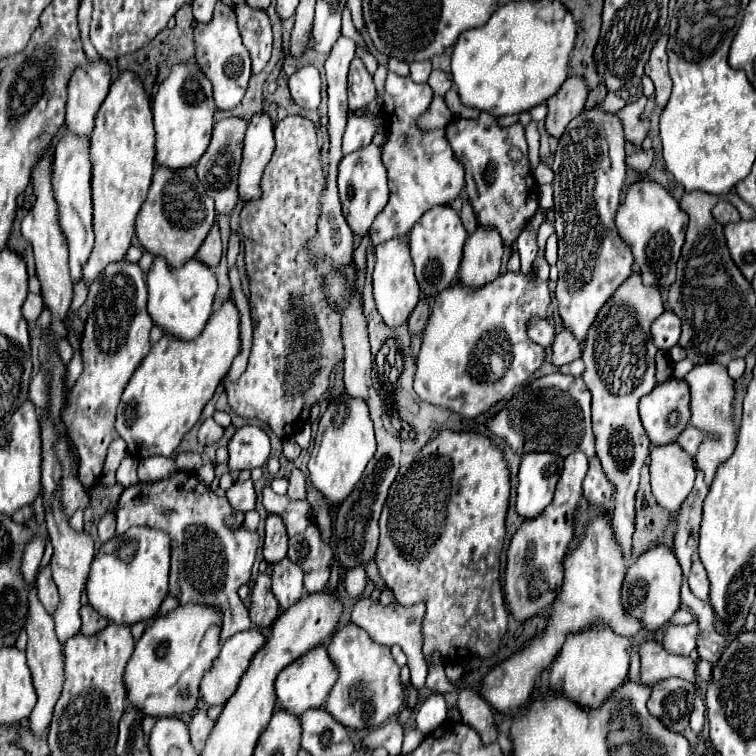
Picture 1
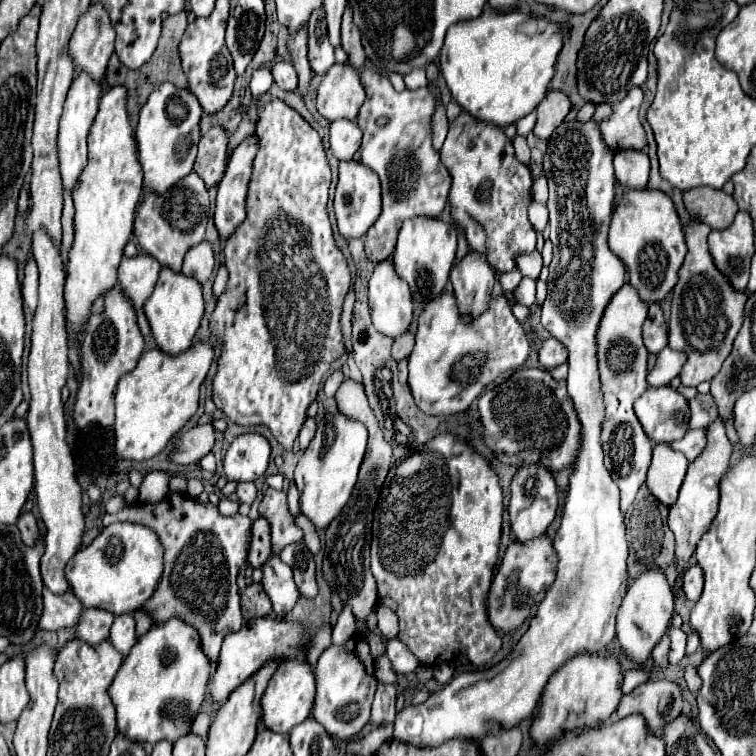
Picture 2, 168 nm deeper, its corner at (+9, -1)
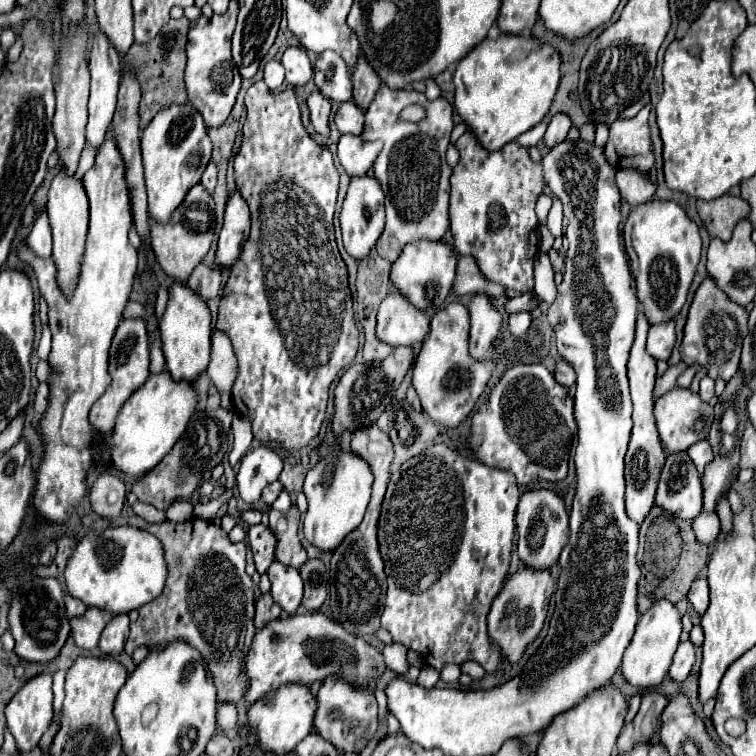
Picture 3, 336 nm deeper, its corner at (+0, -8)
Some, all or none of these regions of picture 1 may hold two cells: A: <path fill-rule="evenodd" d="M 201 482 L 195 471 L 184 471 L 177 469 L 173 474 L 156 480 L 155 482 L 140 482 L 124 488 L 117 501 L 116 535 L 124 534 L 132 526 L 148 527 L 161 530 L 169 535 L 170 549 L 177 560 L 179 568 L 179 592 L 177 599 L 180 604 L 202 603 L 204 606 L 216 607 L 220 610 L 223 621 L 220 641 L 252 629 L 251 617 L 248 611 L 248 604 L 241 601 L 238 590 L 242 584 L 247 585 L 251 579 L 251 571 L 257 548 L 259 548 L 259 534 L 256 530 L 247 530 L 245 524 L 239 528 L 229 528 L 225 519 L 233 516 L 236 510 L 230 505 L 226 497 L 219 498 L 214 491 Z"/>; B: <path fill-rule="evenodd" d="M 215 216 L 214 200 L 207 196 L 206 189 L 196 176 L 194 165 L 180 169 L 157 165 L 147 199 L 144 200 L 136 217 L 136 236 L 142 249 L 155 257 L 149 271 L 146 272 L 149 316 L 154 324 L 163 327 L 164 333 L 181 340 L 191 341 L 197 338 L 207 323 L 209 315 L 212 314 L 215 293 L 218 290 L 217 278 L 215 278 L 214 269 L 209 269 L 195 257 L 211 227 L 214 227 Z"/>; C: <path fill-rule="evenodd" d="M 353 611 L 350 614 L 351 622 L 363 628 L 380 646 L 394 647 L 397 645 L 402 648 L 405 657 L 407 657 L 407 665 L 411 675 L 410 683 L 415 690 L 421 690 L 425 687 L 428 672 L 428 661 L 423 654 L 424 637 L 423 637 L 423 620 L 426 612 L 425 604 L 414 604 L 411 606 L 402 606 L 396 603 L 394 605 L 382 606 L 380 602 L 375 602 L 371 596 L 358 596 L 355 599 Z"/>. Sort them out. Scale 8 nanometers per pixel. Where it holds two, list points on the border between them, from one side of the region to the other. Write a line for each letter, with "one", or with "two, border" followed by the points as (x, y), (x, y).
A: one
B: two, border (155, 258), (161, 257), (172, 266), (180, 266), (188, 259), (194, 258)
C: one

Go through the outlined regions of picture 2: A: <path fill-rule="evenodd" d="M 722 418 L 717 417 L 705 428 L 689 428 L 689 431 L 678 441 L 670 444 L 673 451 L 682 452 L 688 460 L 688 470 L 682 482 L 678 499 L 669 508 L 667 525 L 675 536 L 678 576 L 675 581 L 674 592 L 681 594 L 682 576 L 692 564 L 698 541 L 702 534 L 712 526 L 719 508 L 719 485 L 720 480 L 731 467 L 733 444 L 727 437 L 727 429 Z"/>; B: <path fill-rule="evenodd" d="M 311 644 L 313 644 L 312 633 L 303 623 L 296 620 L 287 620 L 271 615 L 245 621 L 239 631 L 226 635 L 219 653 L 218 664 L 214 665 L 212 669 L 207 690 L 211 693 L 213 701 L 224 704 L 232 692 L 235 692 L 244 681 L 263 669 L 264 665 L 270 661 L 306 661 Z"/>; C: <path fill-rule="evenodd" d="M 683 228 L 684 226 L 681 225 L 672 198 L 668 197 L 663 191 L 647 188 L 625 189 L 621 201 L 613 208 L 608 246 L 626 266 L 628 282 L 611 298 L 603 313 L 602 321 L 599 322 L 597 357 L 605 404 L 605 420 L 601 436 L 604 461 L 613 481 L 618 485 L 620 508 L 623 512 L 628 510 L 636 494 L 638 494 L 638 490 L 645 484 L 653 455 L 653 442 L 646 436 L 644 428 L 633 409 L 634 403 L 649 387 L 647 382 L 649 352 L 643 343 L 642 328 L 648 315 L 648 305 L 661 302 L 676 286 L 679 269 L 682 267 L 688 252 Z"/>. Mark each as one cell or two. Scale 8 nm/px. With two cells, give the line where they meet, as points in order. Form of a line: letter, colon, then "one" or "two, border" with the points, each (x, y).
A: two, border (705, 428), (706, 442), (703, 449), (689, 462)
B: one
C: two, border (629, 281), (629, 284), (639, 298), (647, 305)

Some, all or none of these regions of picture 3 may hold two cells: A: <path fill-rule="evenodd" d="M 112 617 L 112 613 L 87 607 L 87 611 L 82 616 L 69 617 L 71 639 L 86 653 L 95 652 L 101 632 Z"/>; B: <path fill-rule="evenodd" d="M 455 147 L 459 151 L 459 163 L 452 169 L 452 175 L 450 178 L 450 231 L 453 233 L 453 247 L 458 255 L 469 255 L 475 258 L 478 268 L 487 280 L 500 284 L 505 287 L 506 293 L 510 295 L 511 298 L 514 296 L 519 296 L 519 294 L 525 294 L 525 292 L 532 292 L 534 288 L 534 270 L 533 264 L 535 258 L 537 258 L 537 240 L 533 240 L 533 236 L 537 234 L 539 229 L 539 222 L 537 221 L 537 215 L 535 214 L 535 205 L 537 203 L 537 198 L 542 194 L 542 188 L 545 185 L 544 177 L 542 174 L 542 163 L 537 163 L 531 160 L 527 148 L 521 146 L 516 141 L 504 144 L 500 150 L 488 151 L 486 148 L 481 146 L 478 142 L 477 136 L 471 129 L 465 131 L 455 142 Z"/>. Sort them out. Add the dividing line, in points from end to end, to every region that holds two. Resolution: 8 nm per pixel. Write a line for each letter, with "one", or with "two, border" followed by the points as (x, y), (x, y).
A: one
B: one

